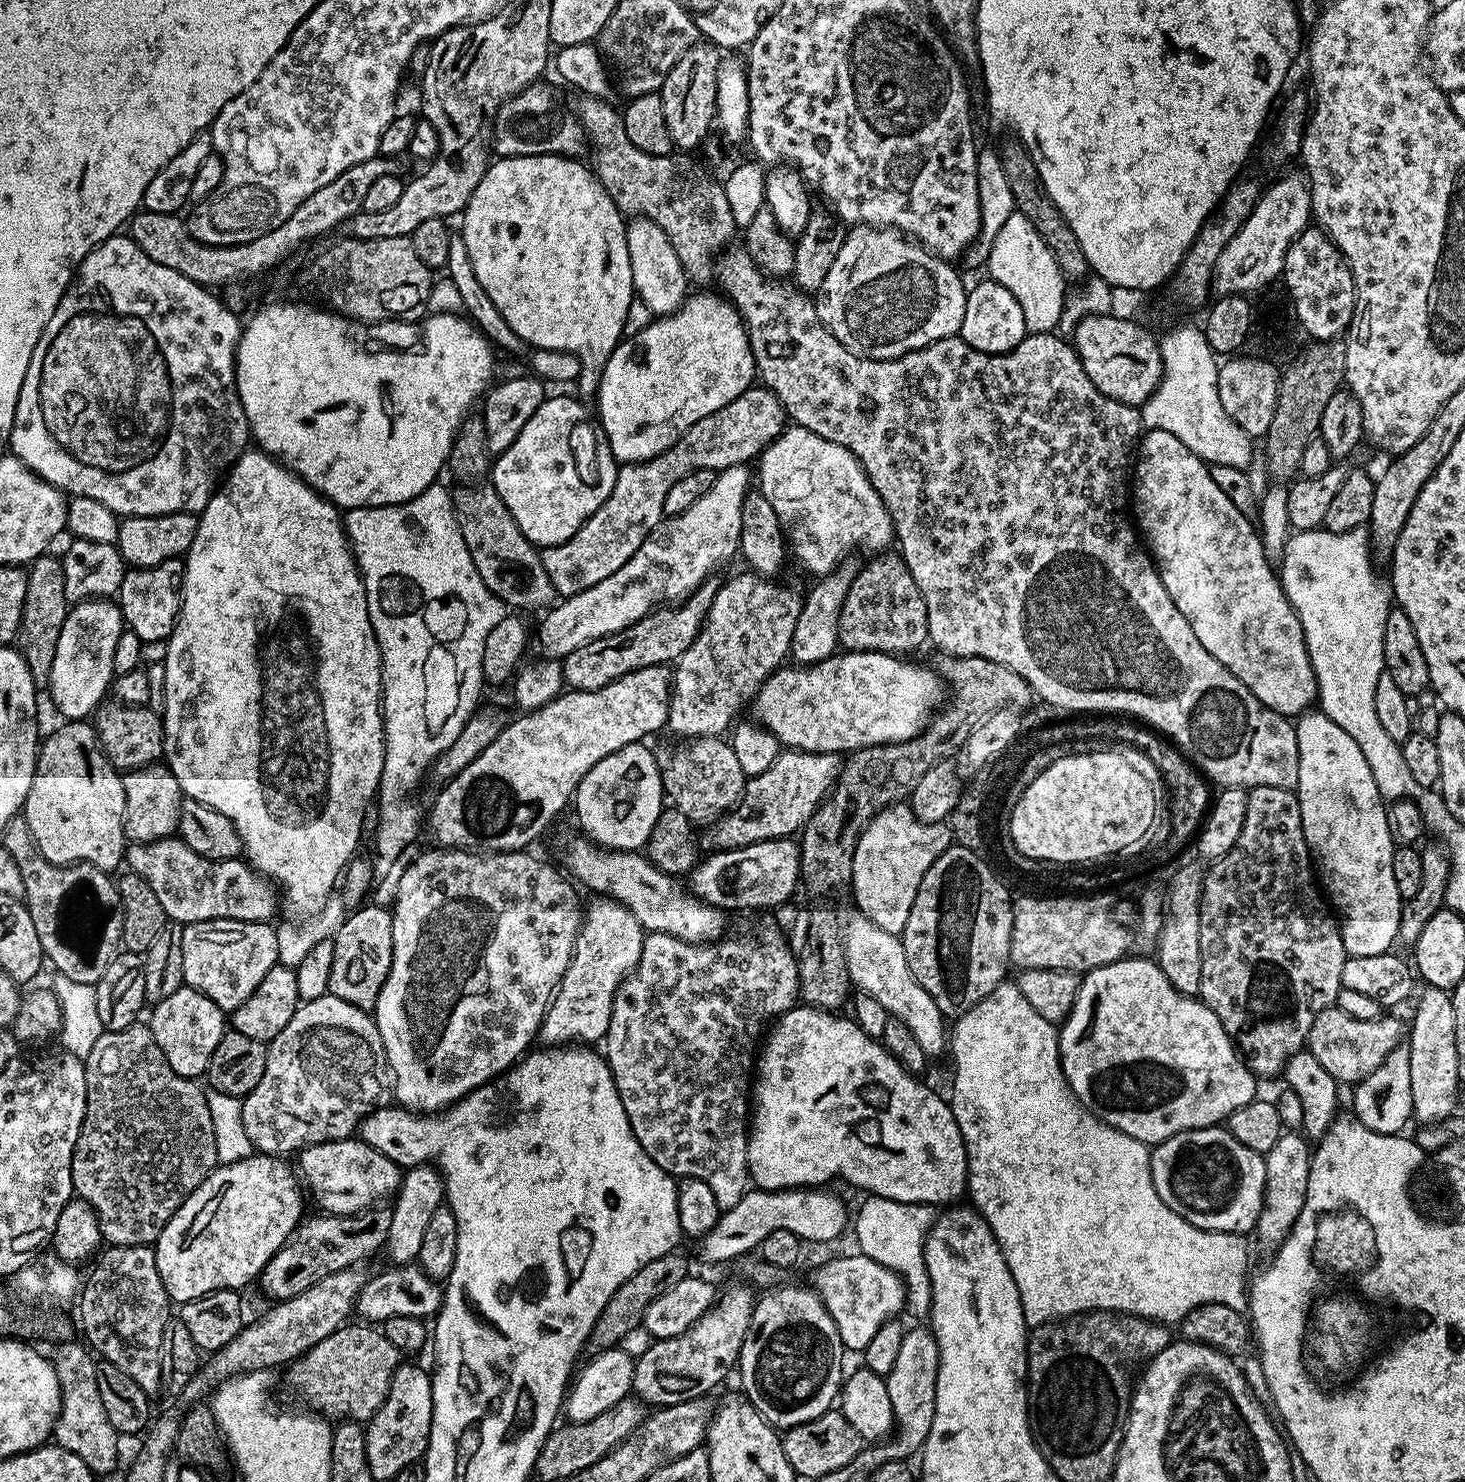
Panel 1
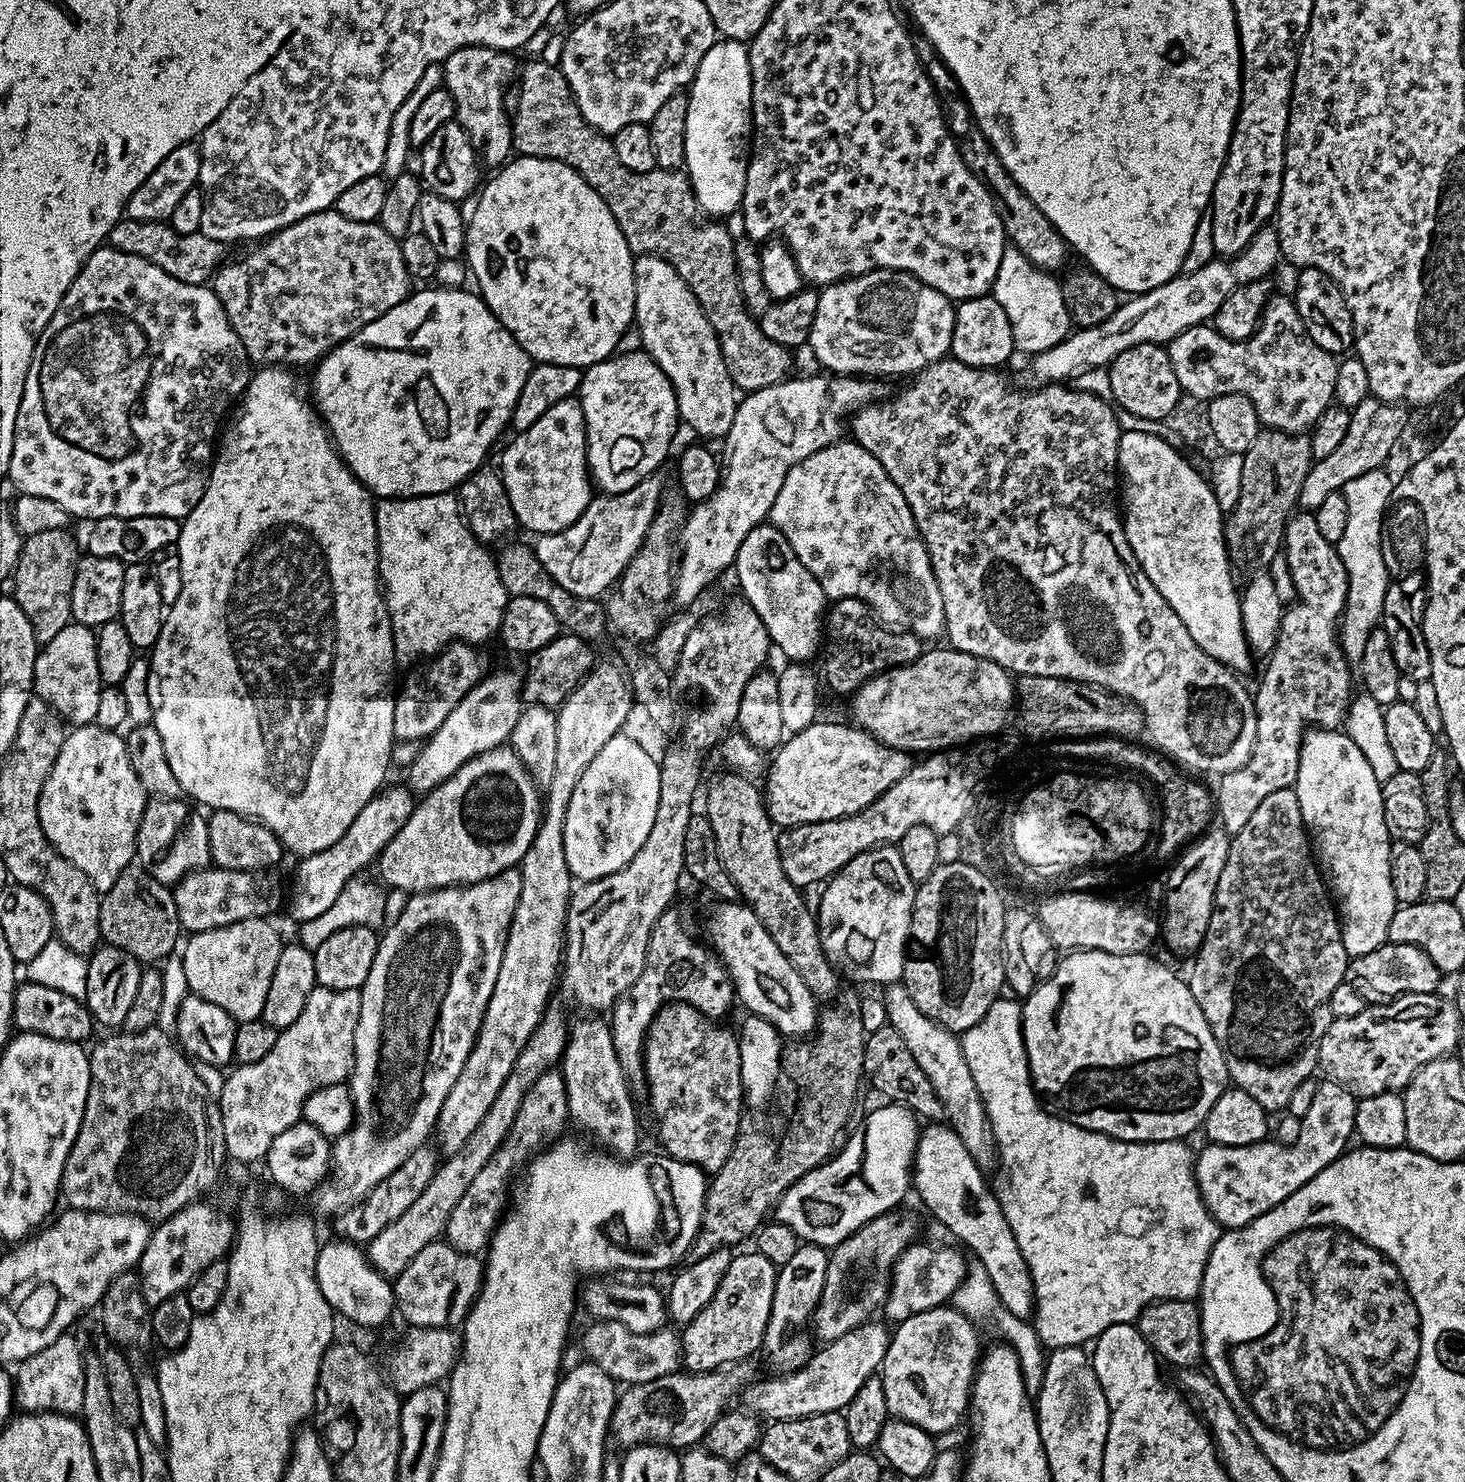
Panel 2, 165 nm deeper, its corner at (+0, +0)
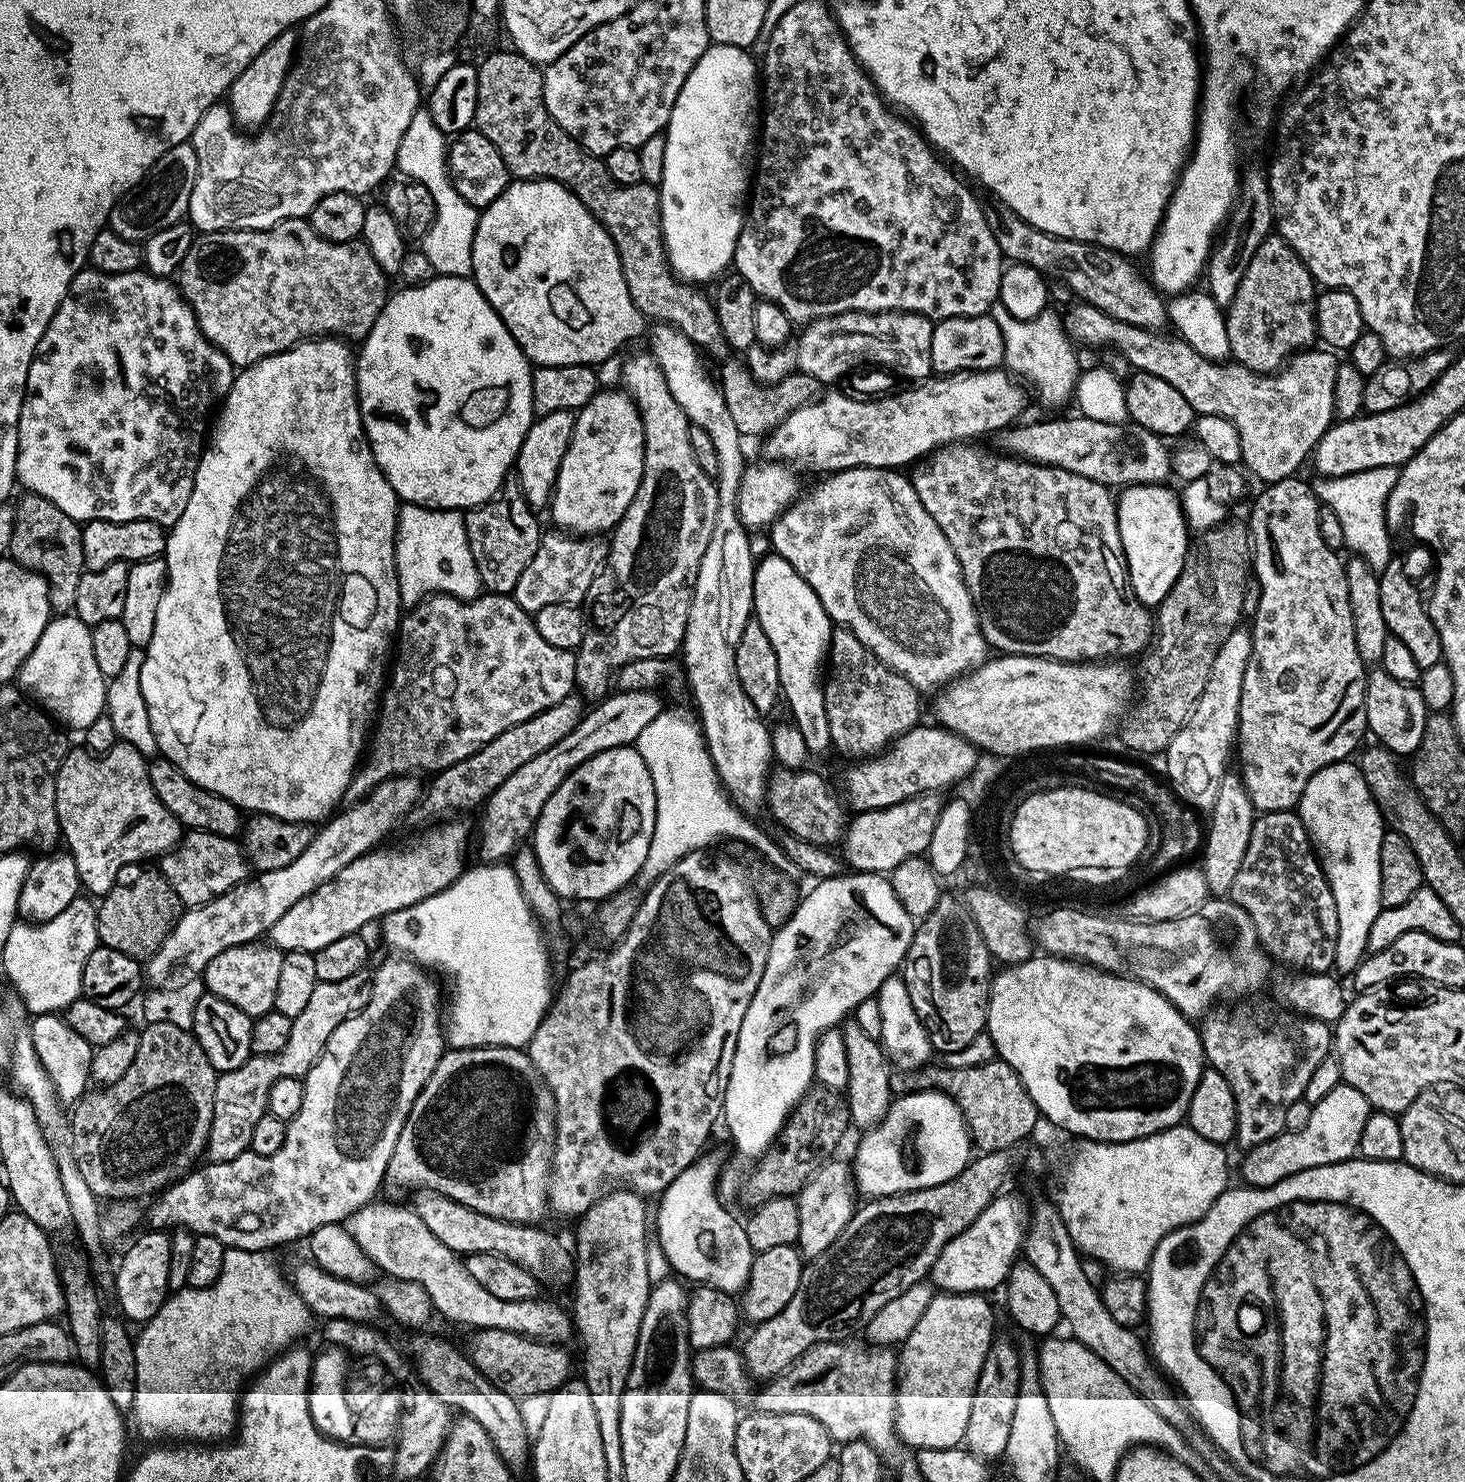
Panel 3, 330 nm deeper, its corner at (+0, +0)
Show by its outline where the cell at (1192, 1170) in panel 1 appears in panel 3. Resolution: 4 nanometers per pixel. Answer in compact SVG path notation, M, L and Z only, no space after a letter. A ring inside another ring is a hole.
M1341 1082L1326 1094L1326 1098L1322 1098L1322 1102L1312 1105L1310 1122L1306 1122L1302 1130L1283 1131L1270 1142L1262 1142L1262 1146L1254 1146L1243 1153L1244 1161L1240 1164L1243 1183L1254 1188L1274 1186L1274 1182L1282 1182L1282 1178L1290 1178L1290 1174L1298 1174L1298 1170L1353 1159L1360 1147L1368 1115L1370 1106L1366 1098L1362 1098L1354 1086Z

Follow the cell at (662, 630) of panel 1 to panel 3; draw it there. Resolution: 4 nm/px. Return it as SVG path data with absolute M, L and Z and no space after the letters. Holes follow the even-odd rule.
M437 592L434 596L428 596L424 600L420 600L403 613L398 625L398 639L394 644L394 659L391 661L390 675L387 677L382 695L378 701L378 715L374 720L370 747L363 757L362 766L357 767L356 773L352 775L352 781L346 793L347 799L352 802L363 800L382 781L391 780L394 776L419 773L419 768L425 768L428 774L435 774L441 768L449 768L454 762L474 754L482 746L486 746L486 742L498 738L498 734L510 730L510 726L518 726L518 722L526 722L526 718L534 718L542 710L562 702L562 698L573 695L575 683L575 655L572 652L562 650L558 646L550 646L550 642L546 642L546 638L542 638L542 634L538 634L535 619L529 613L524 612L522 606L518 606L518 602L513 600L511 595L481 594L475 596L472 600L459 600L453 596Z

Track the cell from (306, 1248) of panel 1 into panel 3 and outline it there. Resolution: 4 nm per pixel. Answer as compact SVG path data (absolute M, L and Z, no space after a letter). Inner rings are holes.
M485 1046L483 1048L453 1048L445 1051L444 1057L438 1062L434 1074L422 1086L418 1098L414 1098L414 1106L406 1118L406 1126L402 1134L398 1134L398 1146L394 1146L394 1154L388 1163L386 1173L387 1187L392 1188L424 1188L425 1193L445 1196L462 1206L470 1206L470 1210L478 1210L487 1216L499 1220L509 1220L512 1224L541 1223L544 1211L549 1211L548 1185L552 1174L552 1153L556 1143L556 1103L552 1097L552 1089L540 1077L540 1071L532 1064L527 1051L519 1048L502 1048Z

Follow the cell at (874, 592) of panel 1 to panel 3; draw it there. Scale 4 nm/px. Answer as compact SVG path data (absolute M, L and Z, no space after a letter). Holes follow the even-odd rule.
M833 627L826 660L830 665L823 681L826 718L830 722L830 738L835 751L840 751L844 756L852 756L851 758L871 758L885 751L892 741L921 723L920 689L915 688L902 674L887 668L869 648L858 642L858 638L849 628Z

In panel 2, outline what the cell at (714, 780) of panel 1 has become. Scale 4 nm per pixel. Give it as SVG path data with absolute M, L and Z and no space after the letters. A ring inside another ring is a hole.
M720 776L708 788L708 801L703 811L714 830L716 849L726 874L734 882L739 899L758 914L762 926L778 942L778 950L790 958L790 966L798 970L802 982L817 1001L828 1002L839 986L841 977L834 971L820 946L820 925L817 917L804 905L801 889L786 878L778 850L778 828L768 816L765 797L747 776Z

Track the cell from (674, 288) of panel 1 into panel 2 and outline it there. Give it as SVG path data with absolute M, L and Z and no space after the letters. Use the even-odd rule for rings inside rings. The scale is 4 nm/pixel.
M636 256L632 261L632 269L634 270L634 282L632 289L636 291L636 315L634 317L634 325L641 331L642 342L644 343L643 351L647 352L652 357L652 361L661 368L666 374L666 378L670 378L672 389L676 395L676 405L680 411L680 420L683 423L688 423L694 431L697 432L697 437L708 438L704 436L720 436L720 438L727 437L730 426L734 422L736 414L736 406L738 403L738 389L734 381L730 378L726 362L722 358L722 350L718 338L714 334L714 330L710 326L710 322L706 318L706 314L702 310L702 306L698 302L698 298L694 298L694 294L690 290L690 286L686 286L686 282L682 282L682 278L678 274L678 270L674 270L674 266L670 266L670 262L666 262L657 256Z

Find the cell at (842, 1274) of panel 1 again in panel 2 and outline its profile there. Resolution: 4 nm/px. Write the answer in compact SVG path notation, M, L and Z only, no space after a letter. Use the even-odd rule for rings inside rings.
M913 1242L906 1248L892 1268L888 1296L882 1305L883 1315L888 1315L892 1322L899 1322L914 1314L922 1314L926 1310L947 1305L959 1284L964 1281L966 1256L959 1247L956 1249L948 1248L952 1246L937 1246L932 1242L920 1243Z

